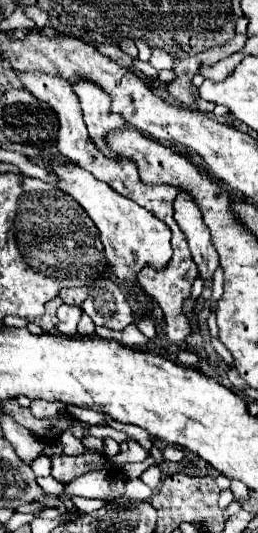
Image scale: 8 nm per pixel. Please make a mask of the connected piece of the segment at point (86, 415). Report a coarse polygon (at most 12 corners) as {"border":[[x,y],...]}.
{"border":[[68,405],[68,415],[88,423],[106,427],[102,413]]}

